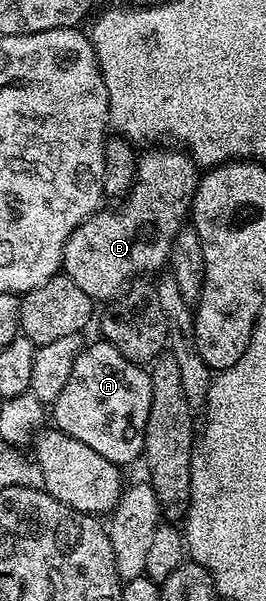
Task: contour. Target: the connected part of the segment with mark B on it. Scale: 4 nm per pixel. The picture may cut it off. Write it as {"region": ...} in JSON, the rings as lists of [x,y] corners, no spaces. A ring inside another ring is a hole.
{"region":[[[152,148],[148,155],[141,157],[136,163],[136,183],[132,185],[132,190],[128,193],[128,197],[119,203],[120,210],[107,210],[101,208],[96,213],[91,214],[90,217],[83,222],[78,229],[70,236],[70,240],[64,249],[64,264],[62,267],[63,273],[68,275],[70,280],[74,280],[74,284],[78,284],[78,288],[82,288],[82,292],[86,292],[86,296],[90,296],[97,303],[107,303],[109,300],[115,299],[136,278],[139,274],[152,274],[156,276],[161,273],[169,265],[172,256],[172,245],[178,236],[180,230],[185,229],[186,223],[189,221],[192,212],[192,201],[196,195],[196,189],[200,183],[202,174],[198,169],[195,160],[192,158],[191,153],[185,152],[180,148],[172,148],[176,150],[160,150],[164,148]]]}

